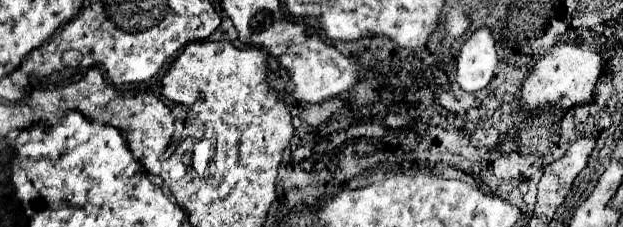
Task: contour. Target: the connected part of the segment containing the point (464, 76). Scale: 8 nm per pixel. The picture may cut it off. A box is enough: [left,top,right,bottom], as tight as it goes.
[456,29,497,93]

